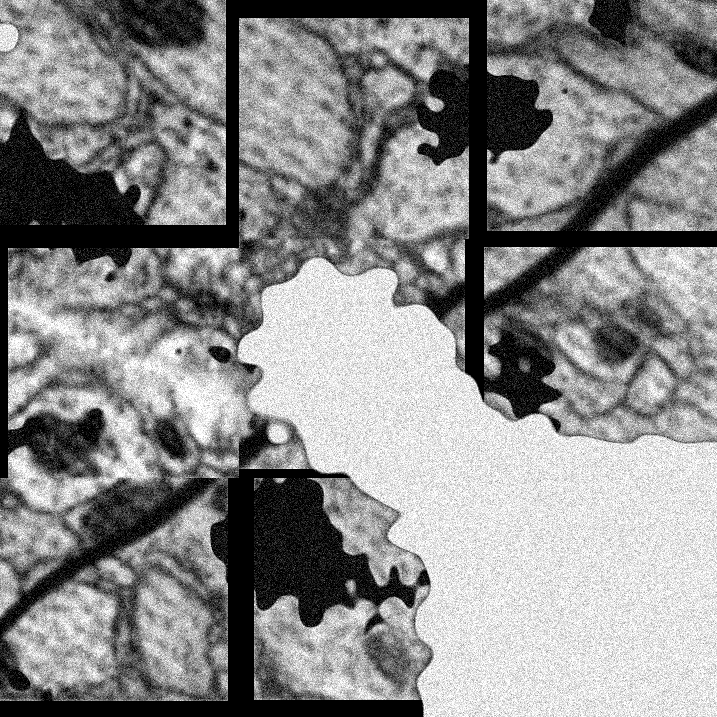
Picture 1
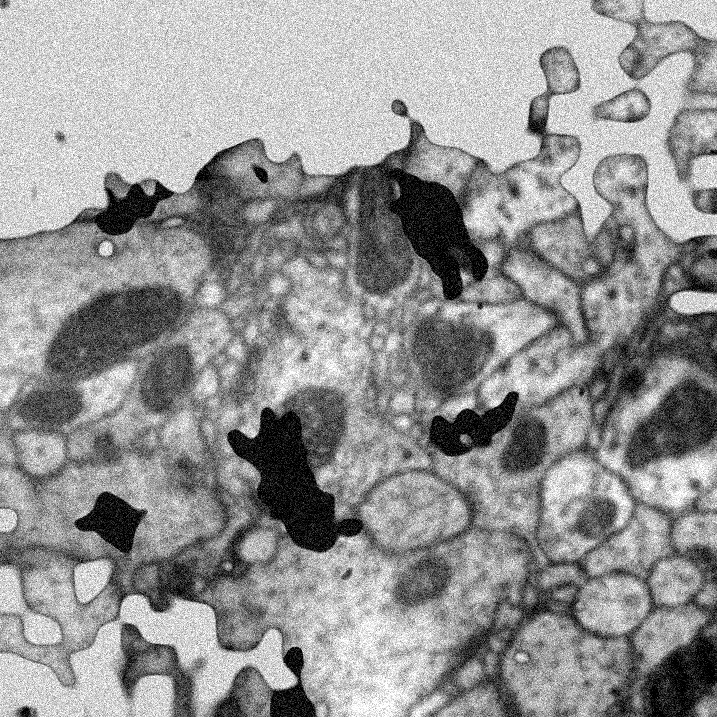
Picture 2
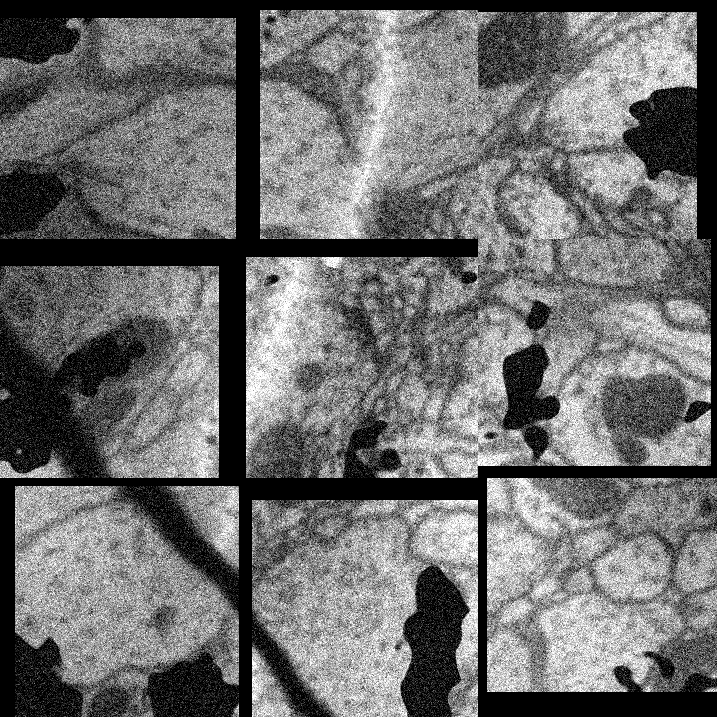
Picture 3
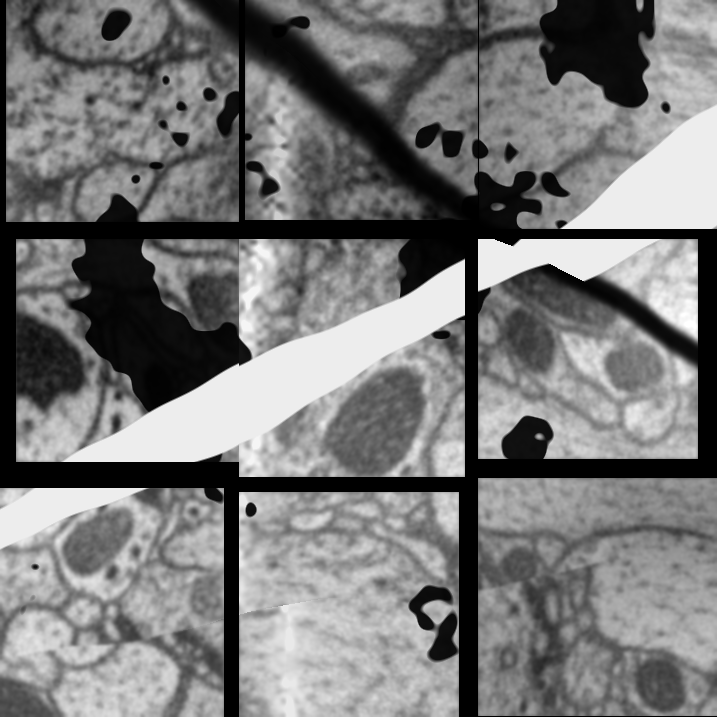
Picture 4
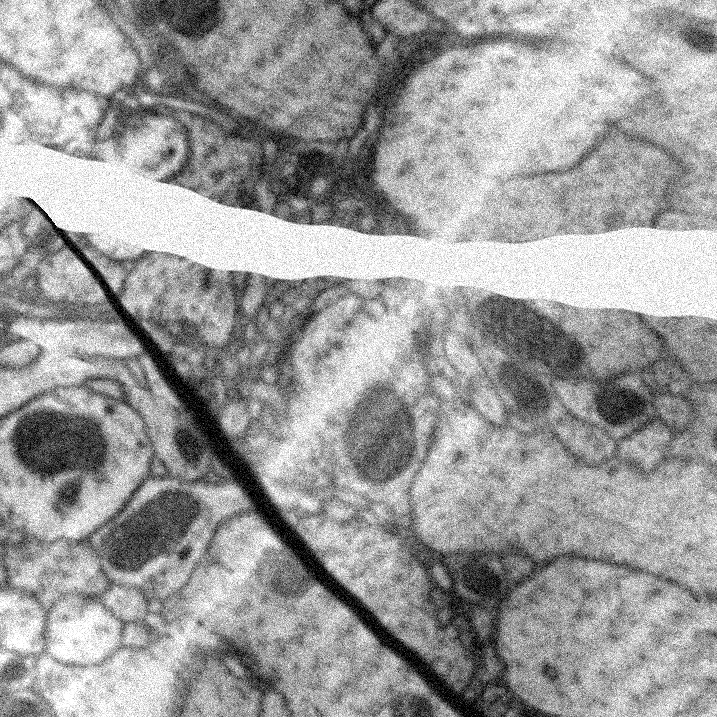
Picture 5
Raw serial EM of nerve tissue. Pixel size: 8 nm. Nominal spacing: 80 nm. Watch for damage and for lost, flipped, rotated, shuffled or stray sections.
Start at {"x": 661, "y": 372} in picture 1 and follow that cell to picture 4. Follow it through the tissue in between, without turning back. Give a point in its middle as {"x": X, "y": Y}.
{"x": 647, "y": 421}

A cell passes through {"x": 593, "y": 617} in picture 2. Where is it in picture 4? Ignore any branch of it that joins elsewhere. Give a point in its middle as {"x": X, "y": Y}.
{"x": 34, "y": 642}

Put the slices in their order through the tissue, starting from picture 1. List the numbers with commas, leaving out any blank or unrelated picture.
1, 3, 5, 4, 2

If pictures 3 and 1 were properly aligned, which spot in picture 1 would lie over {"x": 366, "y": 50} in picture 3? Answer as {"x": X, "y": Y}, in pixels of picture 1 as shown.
{"x": 366, "y": 79}

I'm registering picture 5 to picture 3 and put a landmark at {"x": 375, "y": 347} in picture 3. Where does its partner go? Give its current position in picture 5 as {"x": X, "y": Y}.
{"x": 276, "y": 355}

